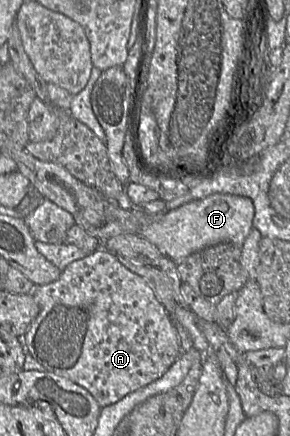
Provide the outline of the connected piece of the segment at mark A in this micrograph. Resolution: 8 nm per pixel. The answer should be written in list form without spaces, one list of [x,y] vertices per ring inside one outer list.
[[[100,247],[86,257],[70,263],[61,271],[56,281],[46,285],[36,286],[31,294],[39,305],[39,312],[21,338],[26,355],[34,358],[45,368],[46,372],[65,377],[85,388],[94,397],[101,408],[114,404],[127,394],[157,380],[168,370],[177,357],[180,356],[179,337],[174,321],[164,306],[157,300],[153,289],[142,277],[127,269],[116,255],[104,247]]]

